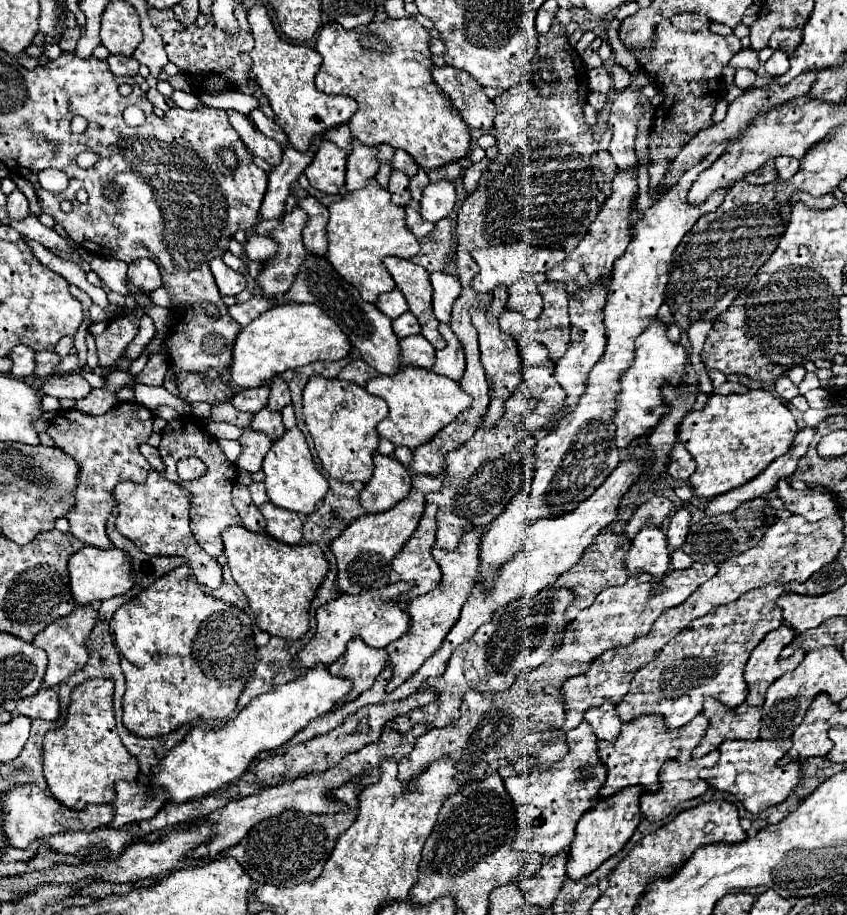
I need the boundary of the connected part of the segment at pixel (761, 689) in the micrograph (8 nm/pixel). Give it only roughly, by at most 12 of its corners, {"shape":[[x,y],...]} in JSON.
{"shape":[[789,626],[765,634],[745,666],[747,704],[765,702],[773,680],[805,656],[779,652],[795,638]]}

